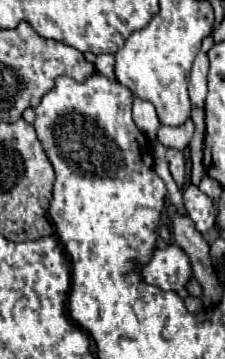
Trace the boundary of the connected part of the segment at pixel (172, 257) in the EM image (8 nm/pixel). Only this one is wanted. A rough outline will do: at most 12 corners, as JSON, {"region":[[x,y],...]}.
{"region":[[156,248],[140,268],[162,290],[182,290],[192,280],[186,252]]}

